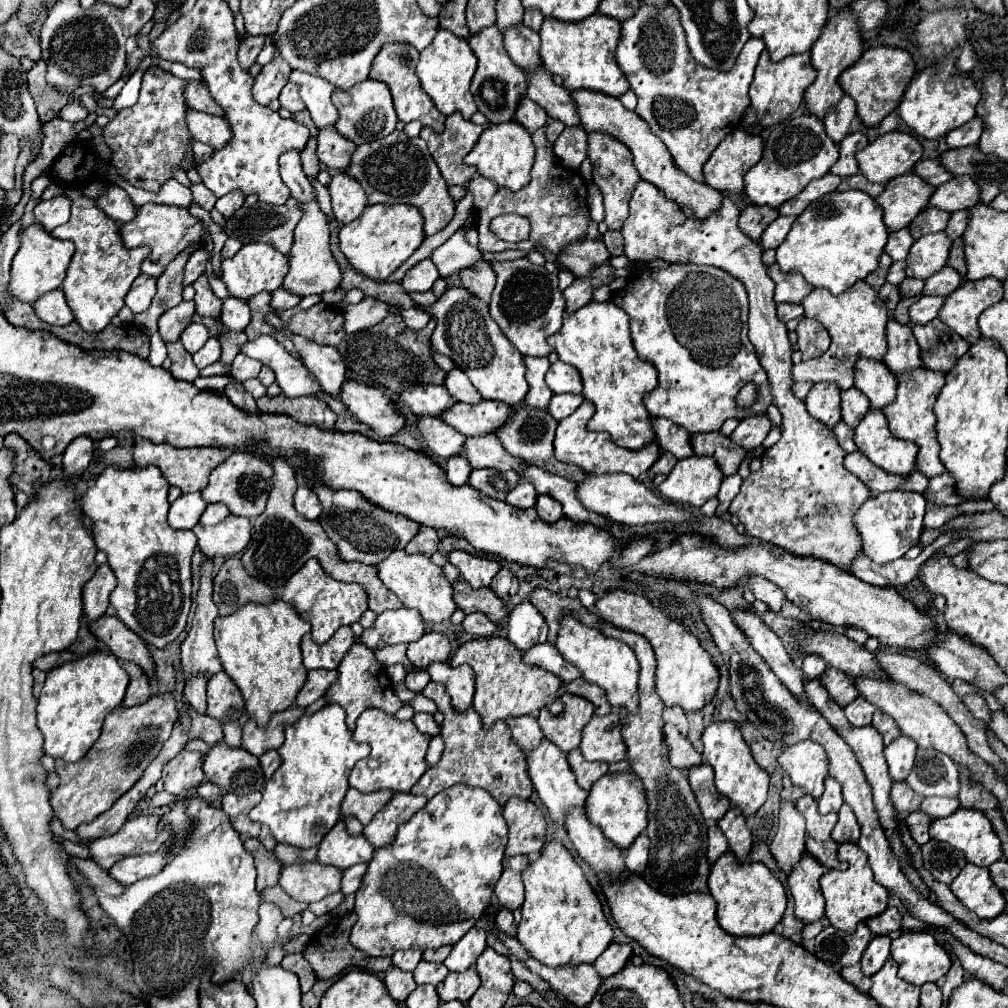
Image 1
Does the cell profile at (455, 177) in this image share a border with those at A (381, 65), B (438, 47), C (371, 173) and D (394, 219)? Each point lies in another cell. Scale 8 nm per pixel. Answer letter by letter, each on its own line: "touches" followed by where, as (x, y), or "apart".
A: touches (437, 131)
B: touches (461, 114)
C: touches (434, 161)
D: apart

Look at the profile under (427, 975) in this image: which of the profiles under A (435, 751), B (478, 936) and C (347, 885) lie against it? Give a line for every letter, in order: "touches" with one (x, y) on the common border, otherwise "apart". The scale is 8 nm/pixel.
A: apart
B: touches (446, 966)
C: apart

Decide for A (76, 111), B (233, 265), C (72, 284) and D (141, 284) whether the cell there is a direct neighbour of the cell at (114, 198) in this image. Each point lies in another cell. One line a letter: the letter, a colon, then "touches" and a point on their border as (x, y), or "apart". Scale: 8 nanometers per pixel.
A: apart
B: apart
C: touches (106, 213)
D: apart

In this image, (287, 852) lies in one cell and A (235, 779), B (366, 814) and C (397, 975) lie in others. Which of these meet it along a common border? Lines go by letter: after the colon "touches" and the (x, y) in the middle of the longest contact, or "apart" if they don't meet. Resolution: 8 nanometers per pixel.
A: apart
B: apart
C: apart

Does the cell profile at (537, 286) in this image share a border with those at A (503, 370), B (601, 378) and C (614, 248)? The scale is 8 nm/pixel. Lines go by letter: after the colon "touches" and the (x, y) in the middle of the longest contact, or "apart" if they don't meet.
A: touches (502, 332)
B: touches (555, 333)
C: apart

